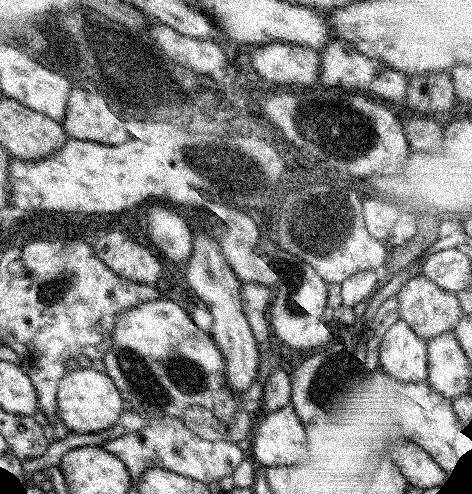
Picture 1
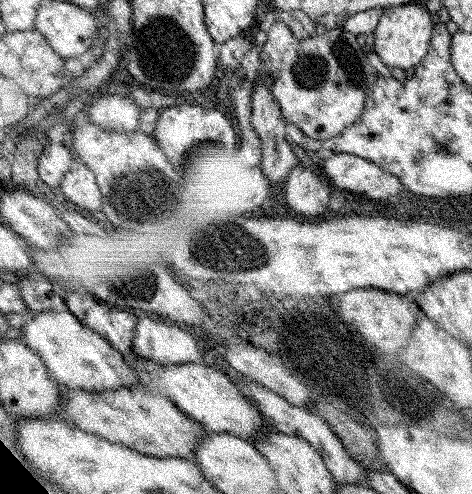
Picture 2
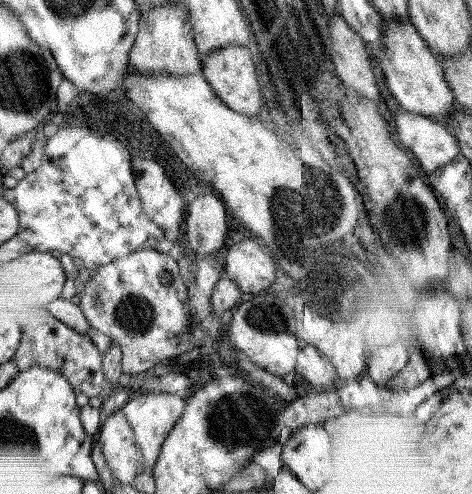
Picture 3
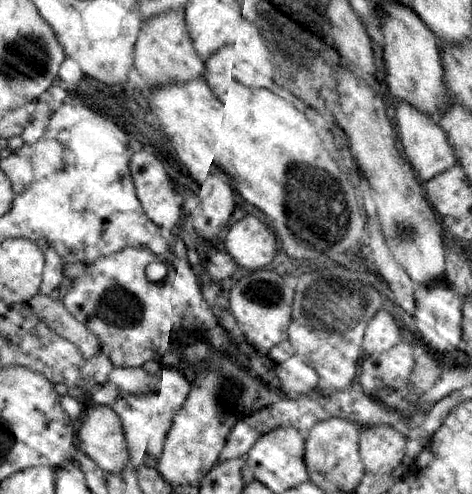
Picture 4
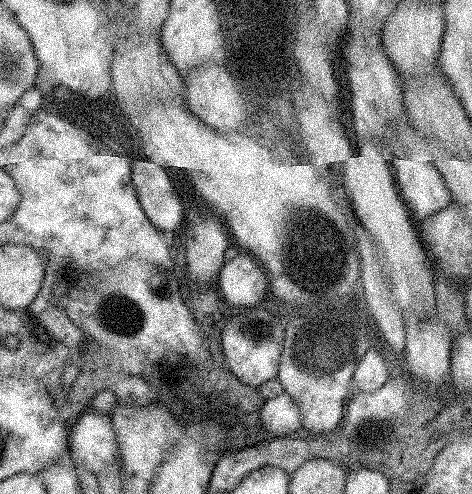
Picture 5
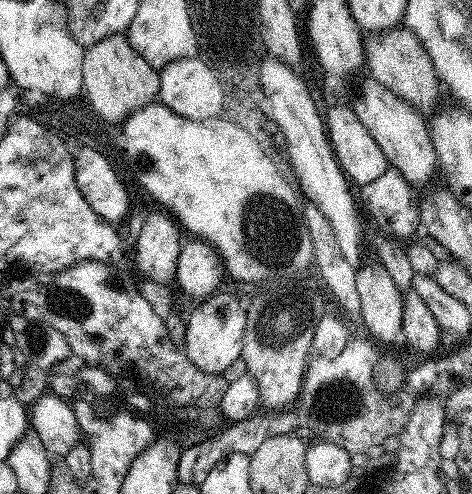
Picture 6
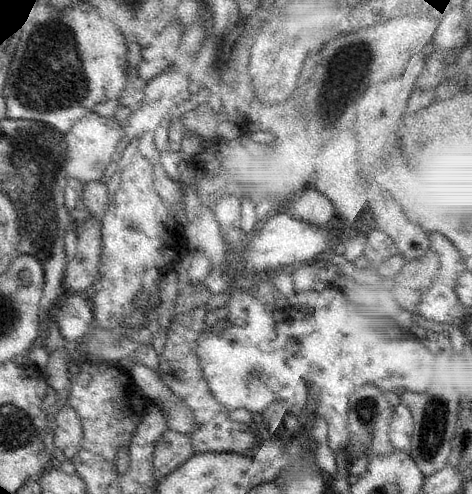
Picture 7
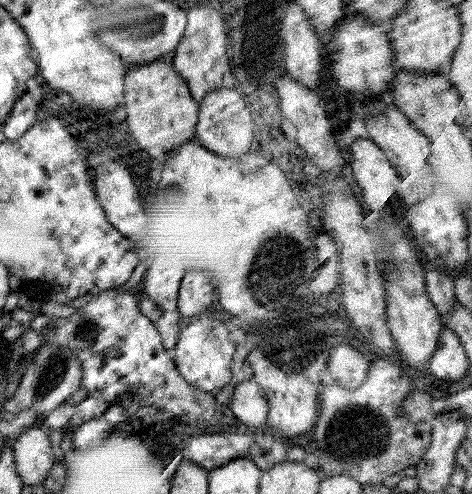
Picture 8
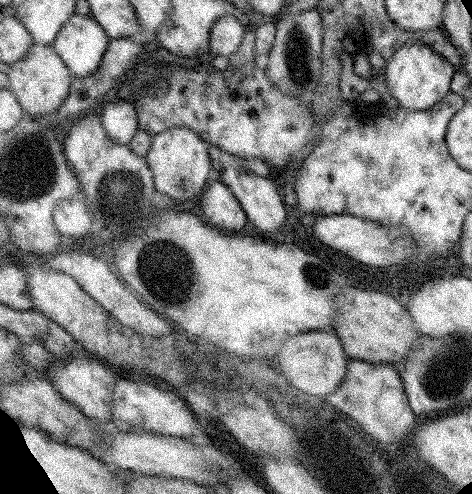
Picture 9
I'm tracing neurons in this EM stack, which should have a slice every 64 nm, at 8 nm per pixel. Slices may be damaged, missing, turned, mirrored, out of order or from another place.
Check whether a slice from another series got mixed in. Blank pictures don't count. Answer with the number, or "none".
7

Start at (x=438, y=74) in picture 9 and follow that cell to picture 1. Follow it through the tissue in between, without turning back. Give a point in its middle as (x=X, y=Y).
(x=89, y=400)

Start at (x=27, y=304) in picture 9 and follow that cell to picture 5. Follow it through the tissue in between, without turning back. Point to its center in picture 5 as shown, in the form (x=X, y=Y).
(x=468, y=372)

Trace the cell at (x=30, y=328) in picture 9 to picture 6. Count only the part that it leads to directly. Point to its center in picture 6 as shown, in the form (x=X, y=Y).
(x=449, y=313)

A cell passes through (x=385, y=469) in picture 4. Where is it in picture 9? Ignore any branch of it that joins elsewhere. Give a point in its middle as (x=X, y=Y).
(x=0, y=110)

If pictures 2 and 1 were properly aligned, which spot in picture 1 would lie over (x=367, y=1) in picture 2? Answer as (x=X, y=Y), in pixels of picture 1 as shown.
(x=137, y=443)

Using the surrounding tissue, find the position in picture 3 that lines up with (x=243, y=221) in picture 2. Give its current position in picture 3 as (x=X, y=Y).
(x=268, y=237)

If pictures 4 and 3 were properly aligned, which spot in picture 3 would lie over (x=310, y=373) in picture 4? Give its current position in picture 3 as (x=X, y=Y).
(x=324, y=367)

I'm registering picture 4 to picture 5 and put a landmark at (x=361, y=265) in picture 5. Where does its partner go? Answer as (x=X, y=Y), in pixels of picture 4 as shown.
(x=368, y=224)

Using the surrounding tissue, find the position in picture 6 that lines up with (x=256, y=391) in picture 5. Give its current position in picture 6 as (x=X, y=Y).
(x=220, y=378)

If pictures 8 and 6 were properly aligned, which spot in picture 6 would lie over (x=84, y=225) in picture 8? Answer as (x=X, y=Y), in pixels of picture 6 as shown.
(x=60, y=210)

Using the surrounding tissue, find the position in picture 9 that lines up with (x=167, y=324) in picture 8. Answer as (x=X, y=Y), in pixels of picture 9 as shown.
(x=227, y=165)

